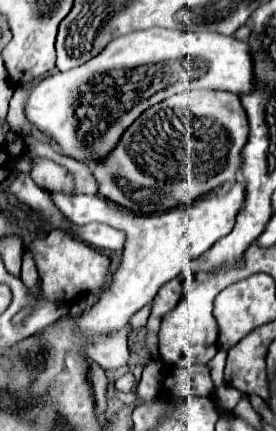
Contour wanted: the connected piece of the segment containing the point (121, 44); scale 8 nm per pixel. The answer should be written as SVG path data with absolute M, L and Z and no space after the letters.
M149 28L131 32L111 40L101 54L77 66L69 72L55 72L43 78L37 86L31 88L25 116L41 132L45 132L57 146L59 152L75 158L95 162L115 146L115 140L131 126L141 112L153 104L163 102L165 98L191 92L191 90L229 90L229 92L247 92L251 88L251 56L247 56L247 44L235 40L233 36L223 36L215 32L187 32L187 30L165 30Z

